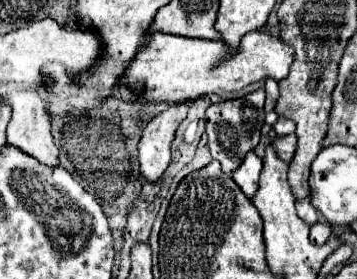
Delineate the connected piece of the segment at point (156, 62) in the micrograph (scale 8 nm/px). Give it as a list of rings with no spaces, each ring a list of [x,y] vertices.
[[[265,29],[259,31],[251,31],[241,39],[241,51],[237,55],[233,55],[227,61],[221,61],[219,65],[215,65],[215,61],[219,61],[225,53],[223,41],[207,41],[207,39],[187,39],[187,37],[179,37],[179,35],[165,35],[165,33],[153,33],[149,35],[145,47],[141,47],[137,51],[137,55],[131,59],[129,69],[125,71],[125,85],[129,89],[129,85],[133,83],[145,83],[145,93],[141,97],[135,97],[135,101],[139,103],[183,103],[187,99],[199,99],[203,95],[223,95],[229,91],[239,91],[251,83],[259,83],[265,81],[269,77],[273,77],[275,81],[281,81],[283,77],[287,77],[289,67],[293,63],[293,53],[291,47],[281,41],[279,37],[271,37],[271,33],[267,33]]]

